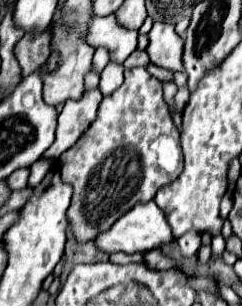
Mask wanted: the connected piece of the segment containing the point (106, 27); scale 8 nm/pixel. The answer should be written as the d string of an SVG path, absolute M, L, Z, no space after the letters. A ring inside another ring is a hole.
M94 16L88 22L88 32L84 40L90 42L90 46L94 48L106 46L112 60L122 64L138 46L138 32L124 32L124 28L116 28L116 24L112 24L112 16Z

